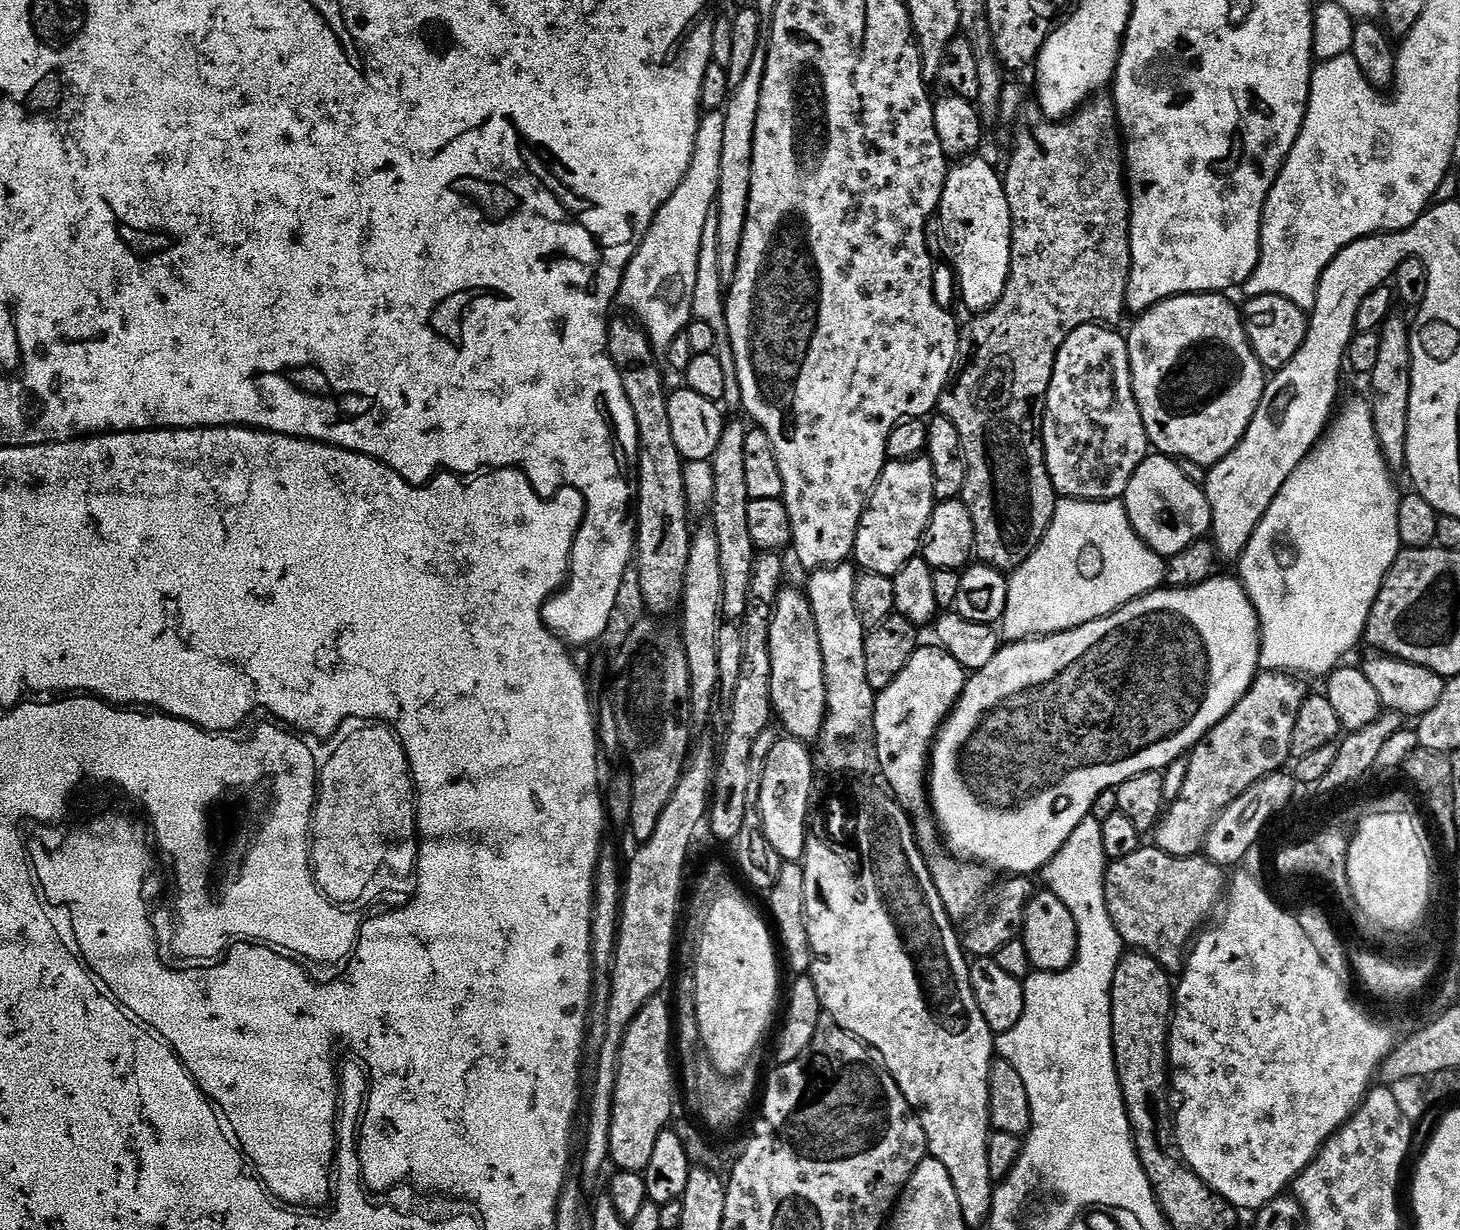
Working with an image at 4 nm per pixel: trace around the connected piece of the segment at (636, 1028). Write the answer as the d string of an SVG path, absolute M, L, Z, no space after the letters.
M657 998L646 1002L646 1006L642 1006L642 1010L638 1014L638 1018L634 1018L634 1022L630 1022L630 1026L624 1035L624 1041L620 1047L620 1067L616 1069L616 1089L614 1094L614 1106L612 1107L612 1125L610 1126L610 1160L615 1167L622 1172L639 1172L643 1173L644 1167L650 1162L650 1158L654 1155L654 1142L658 1140L658 1136L662 1134L664 1129L669 1127L668 1119L672 1116L672 1060L674 1064L674 1012L664 998Z

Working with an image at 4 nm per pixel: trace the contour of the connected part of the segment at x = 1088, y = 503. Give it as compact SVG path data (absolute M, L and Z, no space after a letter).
M1057 499L1054 518L1042 542L1026 558L1024 565L1011 573L1002 621L1003 639L1015 642L1038 636L1050 636L1053 632L1068 632L1071 628L1101 620L1114 614L1131 600L1156 591L1165 580L1165 557L1157 554L1136 533L1120 500Z

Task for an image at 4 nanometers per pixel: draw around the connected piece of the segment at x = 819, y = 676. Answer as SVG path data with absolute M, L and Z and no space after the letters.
M785 587L776 599L770 626L770 690L772 706L778 720L784 723L789 737L805 742L819 741L828 711L828 684L824 680L824 659L818 638L818 626L807 595L796 588Z

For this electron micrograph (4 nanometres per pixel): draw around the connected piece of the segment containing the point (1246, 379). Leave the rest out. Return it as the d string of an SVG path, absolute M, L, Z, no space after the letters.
M1194 292L1191 294L1181 294L1178 296L1169 296L1161 304L1155 304L1139 317L1140 320L1132 328L1132 333L1127 333L1126 339L1129 343L1128 353L1130 354L1130 366L1132 367L1132 385L1134 394L1138 402L1138 410L1142 414L1142 422L1146 426L1148 443L1157 453L1173 458L1179 458L1181 461L1189 460L1192 464L1206 464L1213 466L1220 460L1230 455L1240 440L1243 439L1251 420L1258 410L1259 403L1262 402L1265 385L1266 369L1260 365L1260 360L1254 354L1254 350L1248 341L1248 335L1244 329L1244 317L1239 307L1228 301L1229 297L1224 294L1214 292Z

